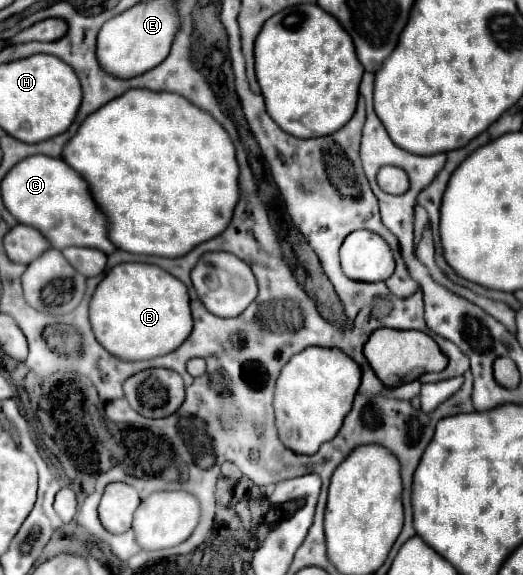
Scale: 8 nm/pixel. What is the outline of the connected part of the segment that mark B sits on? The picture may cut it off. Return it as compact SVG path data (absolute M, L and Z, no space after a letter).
M145 263L115 265L97 285L89 305L89 317L97 341L125 361L167 355L175 351L193 329L187 287L165 269Z

